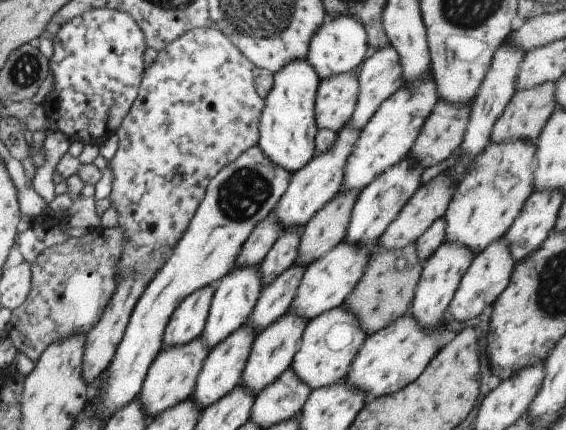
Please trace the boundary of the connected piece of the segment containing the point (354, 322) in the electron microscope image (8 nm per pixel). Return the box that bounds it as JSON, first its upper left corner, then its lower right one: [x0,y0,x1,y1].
[290,306,367,389]

